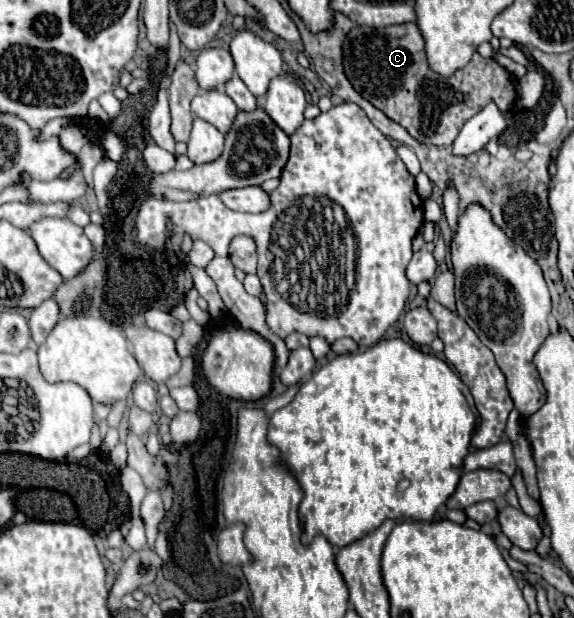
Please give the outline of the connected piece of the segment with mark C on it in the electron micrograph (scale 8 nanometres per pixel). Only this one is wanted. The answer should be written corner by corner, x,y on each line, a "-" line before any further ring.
414,22
394,24
386,28
356,26
342,42
344,48
344,74
354,90
382,110
390,120
398,122
418,142
448,148
458,136
466,120
478,114
490,100
492,90
508,88
510,72
494,58
482,58
478,52
472,56
464,70
450,78
438,76
428,68
424,40

